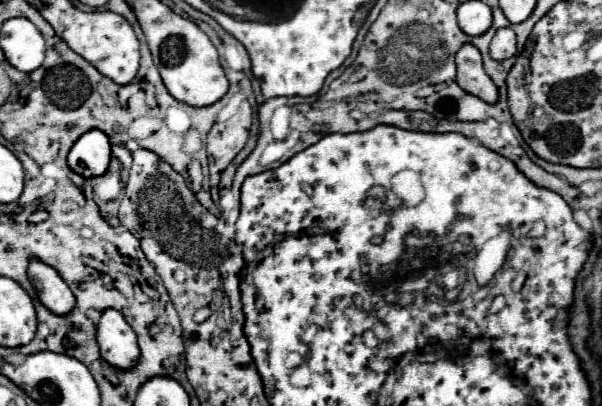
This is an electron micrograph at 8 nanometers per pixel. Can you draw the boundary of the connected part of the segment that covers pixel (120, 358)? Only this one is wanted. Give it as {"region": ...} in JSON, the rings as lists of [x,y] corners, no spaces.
{"region":[[[103,311],[97,323],[97,343],[101,347],[101,357],[111,367],[119,367],[121,371],[135,367],[135,359],[139,359],[137,335],[119,311]]]}

